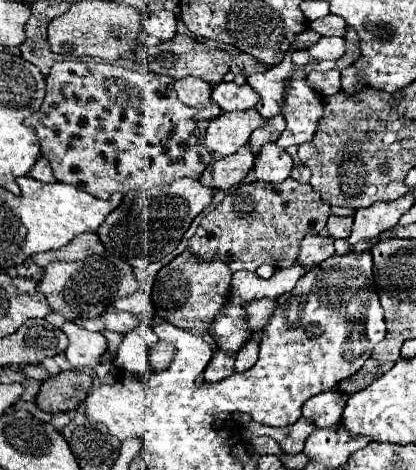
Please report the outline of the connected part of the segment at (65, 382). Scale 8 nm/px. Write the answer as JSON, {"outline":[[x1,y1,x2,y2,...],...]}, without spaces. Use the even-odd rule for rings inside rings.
{"outline":[[62,371,44,381,36,405,48,413,76,411,92,389,92,377,84,371]]}

